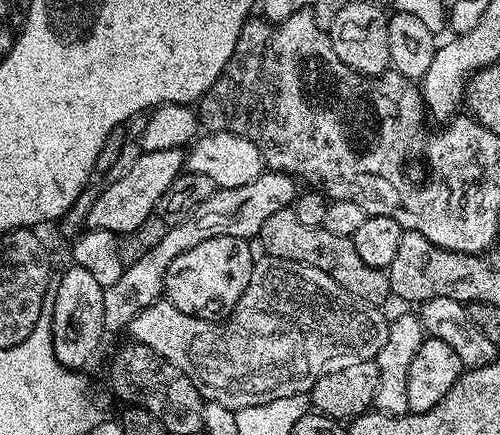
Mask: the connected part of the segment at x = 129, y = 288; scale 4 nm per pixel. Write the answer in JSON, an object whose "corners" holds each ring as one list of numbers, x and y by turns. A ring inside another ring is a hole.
{"corners":[[262,171,251,183,243,187,231,187,230,189,218,188,217,192,207,199,207,203,199,203,187,219,178,225,170,225,165,230,163,239,147,255,143,255,133,265,126,265,123,275,119,275,119,283,108,286,103,299,103,319,106,330,128,330,135,315,153,302,158,300,165,292,165,276,167,267,183,255,183,251,191,251,191,247,199,247,199,243,207,243,207,239,216,237,243,237,253,239,260,234,263,223,275,215,275,211,283,211,290,208,298,197,298,182,288,173,274,173]]}

